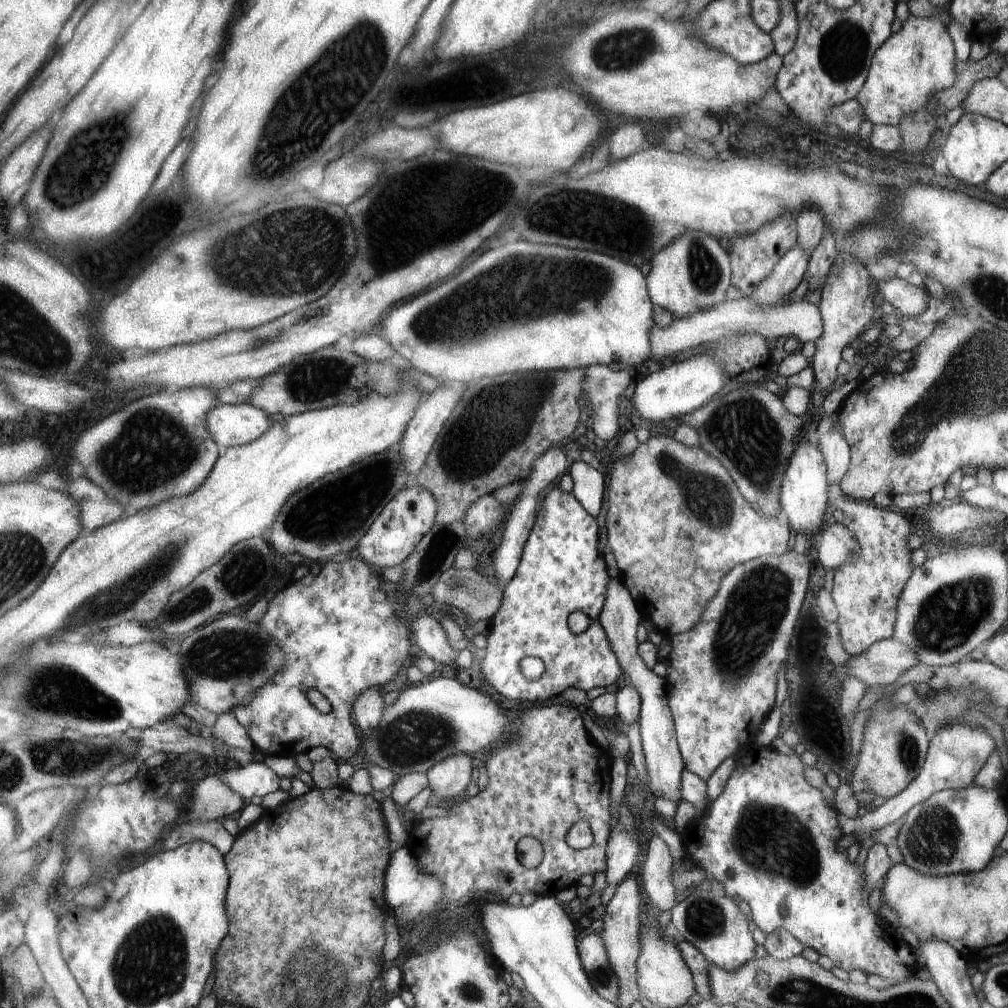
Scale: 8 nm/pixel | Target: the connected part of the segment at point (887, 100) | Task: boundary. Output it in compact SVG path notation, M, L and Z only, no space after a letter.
M909 14L898 32L875 52L868 68L867 82L855 96L867 120L873 124L867 138L875 150L893 152L901 150L902 134L897 126L908 114L915 114L928 104L935 92L955 82L953 43L946 26L932 18L915 18Z

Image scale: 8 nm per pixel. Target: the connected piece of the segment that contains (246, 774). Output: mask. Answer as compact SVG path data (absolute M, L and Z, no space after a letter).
M253 760L246 766L227 769L220 777L233 792L247 800L281 788L281 777L265 761Z

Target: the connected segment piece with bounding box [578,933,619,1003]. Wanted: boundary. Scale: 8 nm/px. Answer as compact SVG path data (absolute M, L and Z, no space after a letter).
M593 933L585 935L578 945L578 952L594 991L614 1003L619 996L619 980L606 955L601 936Z

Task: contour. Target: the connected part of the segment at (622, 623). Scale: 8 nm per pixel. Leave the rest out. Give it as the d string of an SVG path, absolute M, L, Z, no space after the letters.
M610 578L605 589L605 600L602 604L598 621L601 623L609 644L620 663L624 678L638 694L640 705L638 710L638 733L642 744L647 786L650 798L661 797L678 803L679 781L684 764L678 749L672 716L668 707L665 676L660 677L639 658L636 651L635 629L640 613L626 586L618 578Z

